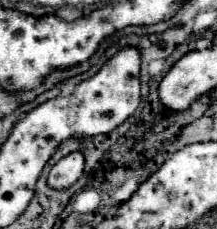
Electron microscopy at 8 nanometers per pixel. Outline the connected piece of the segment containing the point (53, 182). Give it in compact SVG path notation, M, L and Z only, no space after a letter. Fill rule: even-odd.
M72 152L64 156L48 176L48 186L54 190L66 190L70 188L84 172L84 156L80 152Z

